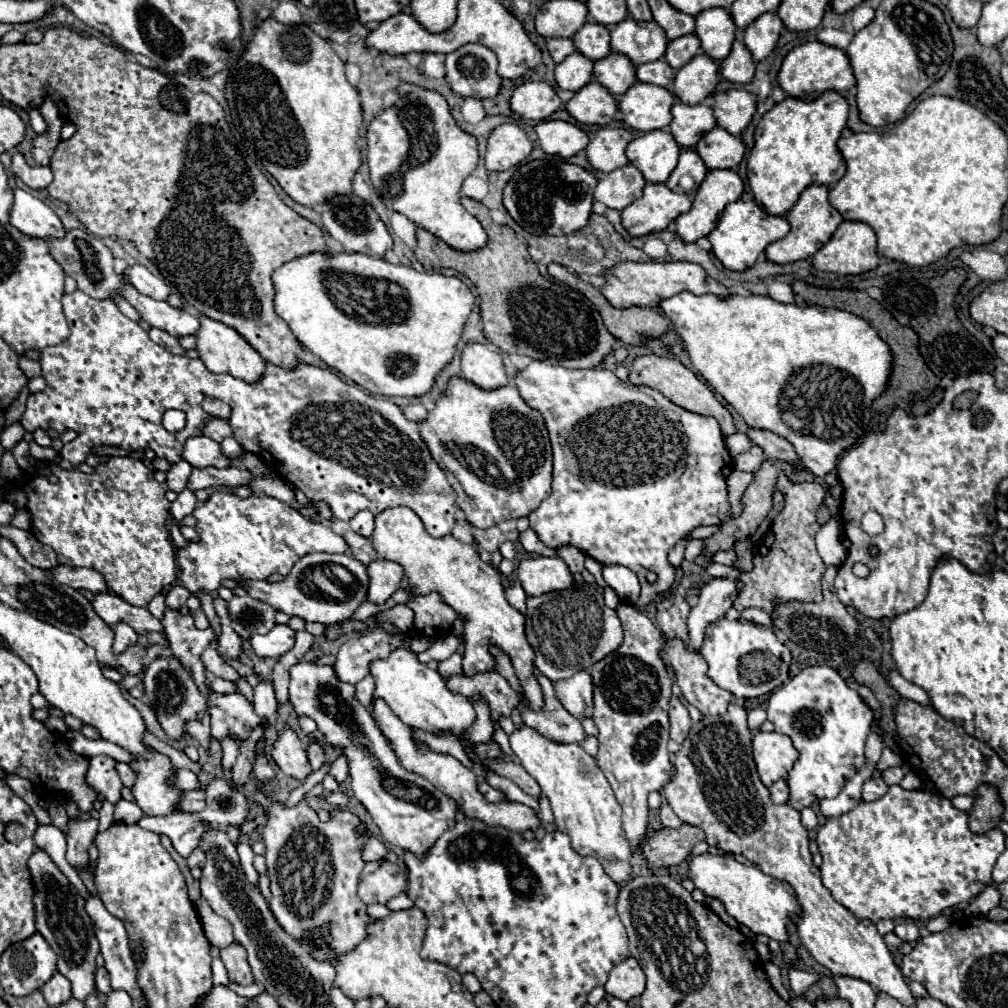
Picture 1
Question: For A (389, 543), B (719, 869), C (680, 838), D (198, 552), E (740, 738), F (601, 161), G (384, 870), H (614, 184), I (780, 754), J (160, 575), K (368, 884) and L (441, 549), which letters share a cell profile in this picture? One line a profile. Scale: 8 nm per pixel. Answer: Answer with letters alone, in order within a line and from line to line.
A L
B
C
D
E
F
G K
H
I
J

